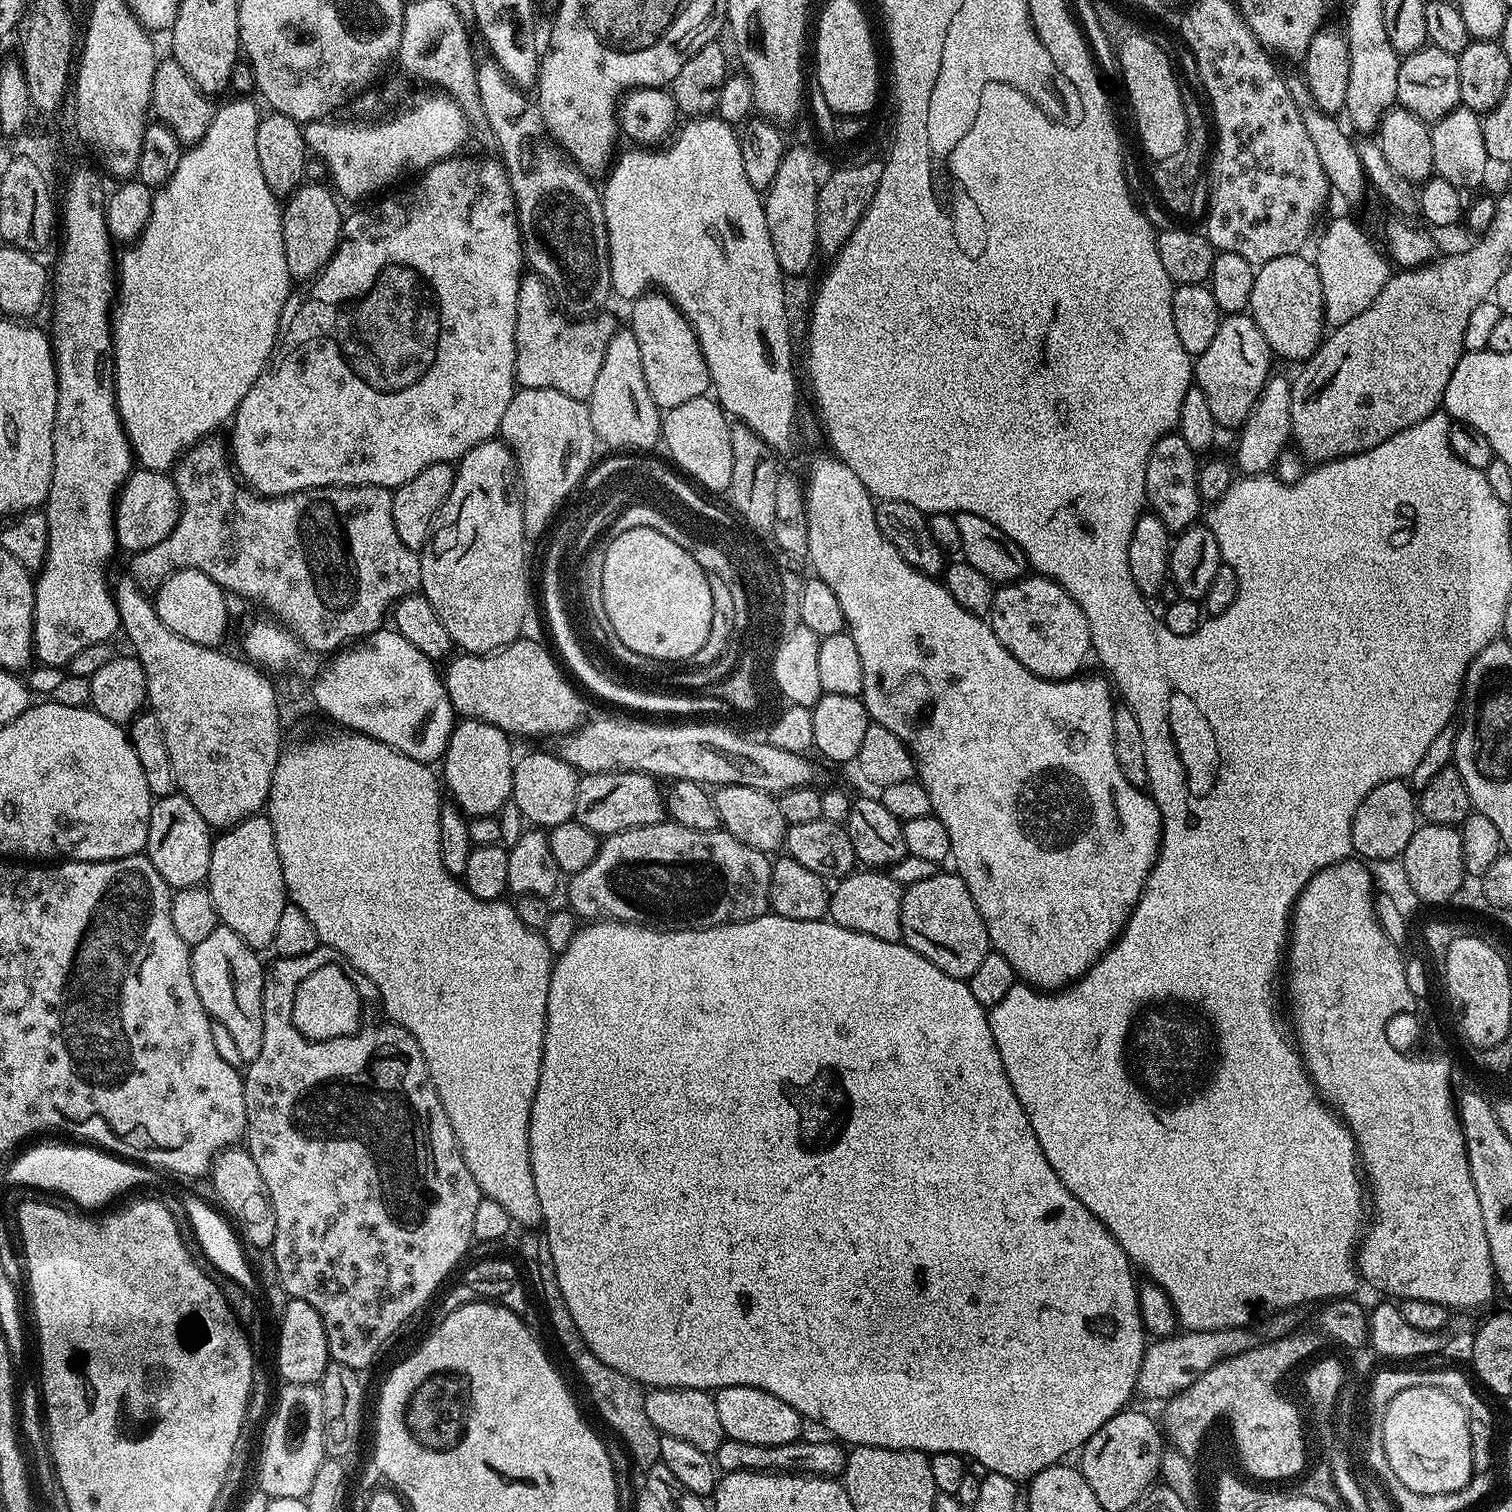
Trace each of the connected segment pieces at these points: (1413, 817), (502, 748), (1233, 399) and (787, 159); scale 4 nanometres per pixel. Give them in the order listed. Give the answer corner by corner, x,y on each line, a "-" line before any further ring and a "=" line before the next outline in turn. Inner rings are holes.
1403,779
1382,782
1378,786
1374,786
1374,790
1370,790
1370,794
1366,794
1366,798
1362,798
1362,802
1354,814
1353,853
1368,862
1403,857
1406,842
1410,842
1417,827
1418,800
1413,789
=
464,718
453,727
442,757
442,784
447,795
448,792
452,795
449,796
451,803
465,816
496,816
500,807
512,799
514,755
511,742
509,733
481,720
=
1228,314
1221,319
1218,334
1214,334
1214,342
1206,346
1194,364
1195,387
1205,394
1207,405
1221,429
1236,430
1243,425
1273,371
1272,360
1274,353
1251,315
=
789,147
782,158
782,166
778,166
778,174
774,174
774,182
763,197
766,230
770,230
770,243
785,277
802,275
818,256
819,189
815,154
808,148

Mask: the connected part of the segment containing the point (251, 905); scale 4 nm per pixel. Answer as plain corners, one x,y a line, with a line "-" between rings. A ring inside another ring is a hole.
267,815
248,816
231,828
223,829
213,839
206,887
219,923
234,930
251,948
271,949
274,930
289,899
284,891
282,862
274,846
274,830

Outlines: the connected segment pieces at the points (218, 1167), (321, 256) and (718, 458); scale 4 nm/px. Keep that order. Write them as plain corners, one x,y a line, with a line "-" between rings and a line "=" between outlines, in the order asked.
233,1146
217,1154
216,1159
212,1161
211,1176
212,1188
220,1199
219,1207
242,1237
243,1243
253,1244
254,1247
264,1250
271,1249
276,1229
274,1210
266,1190
266,1182
262,1182
262,1173
259,1172
254,1158
250,1158
247,1147
=
305,182
282,204
280,214
282,250
286,250
288,274
296,282
300,282
300,280
308,282
319,276
322,269
330,262
340,241
345,213
340,212
341,201
338,199
337,193
327,183
324,184
=
705,394
690,398
690,402
682,402
682,406
674,406
663,413
662,444
672,455
671,463
685,477
691,478
701,489
709,488
712,492
724,494
734,470
734,450
730,450
731,429
732,424
724,409
711,395

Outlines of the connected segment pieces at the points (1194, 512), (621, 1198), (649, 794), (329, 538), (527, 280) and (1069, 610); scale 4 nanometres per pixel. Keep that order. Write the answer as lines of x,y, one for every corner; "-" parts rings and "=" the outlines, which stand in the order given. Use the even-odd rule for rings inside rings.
1178,434
1160,436
1148,455
1146,462
1146,482
1144,495
1147,507
1169,530
1169,533
1179,534
1190,525
1197,523
1202,516
1200,504
1200,486
1198,483
1197,453
1192,452
1184,438
=
765,914
765,915
762,915
762,916
759,916
759,917
758,917
758,918
754,918
754,919
753,919
753,920
743,920
743,921
742,921
742,922
738,922
738,923
737,923
737,924
719,924
719,925
718,925
718,926
714,926
714,927
713,927
713,928
690,928
690,929
687,929
687,930
657,930
657,929
655,929
655,928
653,928
653,927
651,927
651,926
641,926
641,925
638,925
638,924
626,924
626,923
623,923
623,922
621,922
621,921
618,921
618,920
602,920
602,921
599,921
599,922
588,922
588,923
585,923
585,924
584,924
584,925
583,925
583,926
584,926
584,927
585,927
585,928
580,928
580,929
578,929
578,930
577,930
577,932
576,932
576,933
574,933
574,934
573,934
573,936
572,936
572,937
570,937
570,938
569,938
569,940
568,940
568,945
566,945
566,946
565,946
565,948
564,948
564,953
562,953
562,954
561,954
561,956
560,956
560,953
559,953
559,955
557,955
557,956
556,956
556,957
555,957
555,960
554,960
554,963
553,963
553,965
552,965
552,973
551,973
551,974
550,974
550,990
549,990
549,991
548,991
548,997
547,997
547,998
546,998
546,1030
545,1030
545,1031
544,1031
544,1053
543,1053
543,1054
542,1054
542,1066
541,1066
541,1067
540,1067
540,1077
539,1077
539,1078
538,1078
538,1088
537,1088
537,1090
536,1090
536,1093
535,1093
535,1094
534,1094
534,1102
533,1102
533,1103
532,1103
532,1109
531,1109
531,1110
530,1110
530,1126
529,1126
529,1127
528,1127
528,1153
529,1153
529,1154
530,1154
530,1170
531,1170
531,1171
532,1171
532,1177
533,1177
533,1178
534,1178
534,1190
538,1190
538,1206
539,1206
539,1207
540,1207
540,1219
541,1219
541,1221
542,1221
542,1229
543,1229
543,1228
544,1228
544,1232
545,1232
545,1234
546,1234
546,1235
548,1235
548,1236
545,1236
545,1237
546,1237
546,1242
547,1242
547,1243
548,1243
548,1245
549,1245
549,1246
550,1246
550,1254
551,1254
551,1255
552,1255
552,1257
553,1257
553,1258
554,1258
554,1270
555,1270
555,1271
556,1271
556,1273
557,1273
557,1274
558,1274
558,1290
562,1290
562,1298
566,1298
566,1306
567,1306
567,1307
568,1307
568,1309
569,1309
569,1310
570,1310
570,1318
574,1318
574,1326
578,1326
578,1330
579,1330
579,1331
580,1331
580,1333
581,1333
581,1334
582,1334
582,1338
583,1338
583,1339
584,1339
584,1341
585,1341
585,1342
586,1342
586,1346
590,1346
590,1350
591,1350
591,1351
592,1351
592,1353
593,1353
593,1354
594,1354
594,1355
595,1355
595,1356
597,1356
597,1357
598,1357
598,1358
599,1358
599,1360
601,1360
601,1361
602,1361
602,1362
606,1362
606,1366
614,1366
614,1370
618,1370
618,1371
619,1371
619,1372
621,1372
621,1373
622,1373
622,1374
626,1374
626,1375
627,1375
627,1376
628,1376
628,1377
630,1377
630,1379
632,1379
632,1380
635,1380
635,1381
636,1381
636,1383
637,1383
637,1384
639,1384
639,1385
641,1385
641,1386
647,1386
647,1387
648,1387
648,1388
697,1388
697,1389
698,1389
698,1390
702,1390
702,1391
703,1391
703,1392
712,1392
712,1391
713,1391
713,1390
719,1390
719,1389
721,1389
721,1388
725,1388
725,1387
726,1387
726,1386
754,1386
754,1387
755,1387
755,1388
761,1388
761,1389
762,1389
762,1390
766,1390
766,1391
767,1391
767,1392
769,1392
769,1393
770,1393
770,1394
774,1394
774,1395
775,1395
775,1396
777,1396
777,1397
778,1397
778,1398
782,1398
782,1402
786,1402
786,1403
787,1403
787,1404
789,1404
789,1405
790,1405
790,1406
794,1406
794,1410
798,1410
798,1411
799,1411
799,1412
800,1412
800,1414
801,1414
801,1417
804,1417
804,1418
807,1418
807,1419
808,1419
808,1416
809,1416
809,1418
810,1418
810,1419
812,1419
812,1420
817,1420
817,1422
818,1422
818,1423
820,1423
820,1424
825,1424
825,1426
826,1426
826,1427
828,1427
828,1428
829,1428
829,1430
830,1430
830,1431
832,1431
832,1432
833,1432
833,1434
834,1434
834,1435
836,1435
836,1436
837,1436
837,1437
836,1437
836,1436
833,1436
833,1437
835,1437
835,1439
836,1439
836,1440
837,1440
837,1441
840,1441
840,1442
843,1442
843,1443
844,1443
844,1444
845,1444
845,1445
848,1445
848,1446
855,1446
855,1445
858,1445
858,1444
865,1444
865,1445
866,1445
866,1446
874,1446
874,1447
875,1447
875,1448
893,1448
893,1449
894,1449
894,1450
902,1450
902,1449
903,1449
903,1448
906,1448
906,1449
909,1449
909,1450
915,1450
915,1451
917,1451
917,1452
922,1452
922,1453
925,1453
925,1454
931,1454
931,1453
934,1453
934,1452
957,1452
957,1454
959,1454
959,1456
963,1456
963,1457
965,1457
965,1458
967,1458
967,1459
968,1459
968,1460
969,1460
969,1461
972,1461
972,1460
977,1460
977,1462
978,1462
978,1463
980,1463
980,1464
981,1464
981,1466
982,1466
982,1467
984,1467
984,1468
989,1468
989,1470
990,1470
990,1471
992,1471
992,1472
993,1472
993,1474
994,1474
994,1475
996,1475
996,1476
1005,1476
1005,1478
1006,1478
1006,1479
1008,1479
1008,1480
1024,1480
1024,1481
1023,1481
1023,1482
1028,1482
1028,1481
1031,1481
1031,1479
1032,1479
1032,1477
1033,1477
1033,1476
1036,1476
1036,1475
1038,1475
1038,1474
1039,1474
1039,1472
1040,1472
1040,1471
1042,1471
1042,1470
1043,1470
1043,1469
1044,1469
1044,1468
1049,1468
1049,1467
1050,1467
1050,1465
1051,1465
1051,1464
1059,1464
1059,1463
1061,1463
1061,1461
1063,1461
1063,1460
1064,1460
1064,1459
1065,1459
1065,1458
1068,1458
1068,1455
1070,1455
1070,1454
1071,1454
1071,1452
1072,1452
1072,1451
1073,1451
1073,1452
1072,1452
1072,1455
1073,1455
1073,1453
1075,1453
1075,1452
1076,1452
1076,1451
1077,1451
1077,1450
1079,1450
1079,1449
1081,1449
1081,1448
1083,1448
1083,1446
1084,1446
1084,1443
1085,1443
1085,1442
1086,1442
1086,1441
1087,1441
1087,1440
1089,1440
1089,1439
1090,1439
1090,1437
1091,1437
1091,1436
1093,1436
1093,1435
1094,1435
1094,1433
1095,1433
1095,1432
1097,1432
1097,1431
1098,1431
1098,1430
1099,1430
1099,1429
1100,1429
1100,1427
1102,1427
1102,1425
1104,1425
1104,1424
1105,1424
1105,1422
1106,1422
1106,1421
1107,1421
1107,1420
1109,1420
1109,1419
1110,1419
1110,1418
1114,1418
1114,1417
1115,1417
1115,1416
1116,1416
1116,1415
1118,1415
1118,1413
1120,1413
1120,1412
1122,1412
1122,1411
1125,1411
1125,1408
1126,1408
1126,1404
1124,1404
1124,1402
1125,1402
1125,1401
1126,1401
1126,1400
1127,1400
1127,1399
1128,1399
1128,1398
1129,1398
1129,1396
1130,1396
1130,1394
1131,1394
1131,1395
1132,1395
1132,1393
1133,1393
1133,1392
1134,1392
1134,1391
1135,1391
1135,1385
1136,1385
1136,1378
1137,1378
1137,1376
1138,1376
1138,1370
1139,1370
1139,1369
1140,1369
1140,1362
1141,1362
1141,1360
1142,1360
1142,1358
1143,1358
1143,1357
1144,1357
1144,1350
1145,1350
1145,1347
1146,1347
1146,1333
1145,1333
1145,1331
1144,1331
1144,1324
1143,1324
1143,1323
1141,1323
1141,1321
1140,1321
1140,1303
1139,1303
1139,1301
1138,1301
1138,1282
1137,1282
1137,1280
1136,1280
1136,1281
1135,1281
1135,1280
1134,1280
1134,1279
1133,1279
1133,1278
1132,1278
1132,1272
1133,1272
1133,1273
1134,1273
1134,1268
1133,1268
1133,1265
1132,1265
1132,1264
1131,1264
1131,1263
1130,1263
1130,1261
1129,1261
1129,1258
1128,1258
1128,1255
1126,1255
1126,1253
1125,1253
1125,1252
1124,1252
1124,1251
1123,1251
1123,1250
1122,1250
1122,1246
1118,1246
1118,1242
1117,1242
1117,1241
1116,1241
1116,1240
1115,1240
1115,1239
1114,1239
1114,1238
1113,1238
1113,1237
1112,1237
1112,1235
1110,1235
1110,1233
1108,1233
1108,1228
1107,1228
1107,1226
1106,1226
1106,1225
1104,1225
1104,1224
1103,1224
1103,1223
1102,1223
1102,1222
1098,1222
1098,1218
1094,1218
1094,1214
1090,1214
1090,1210
1086,1210
1086,1206
1082,1206
1082,1202
1078,1202
1078,1198
1074,1198
1074,1194
1070,1194
1070,1190
1066,1190
1066,1186
1062,1186
1062,1182
1061,1182
1061,1181
1060,1181
1060,1179
1059,1179
1059,1178
1058,1178
1058,1174
1054,1174
1054,1170
1053,1170
1053,1169
1052,1169
1052,1167
1051,1167
1051,1166
1050,1166
1050,1162
1046,1162
1046,1154
1042,1154
1042,1146
1038,1146
1038,1138
1034,1138
1034,1130
1033,1130
1033,1129
1032,1129
1032,1127
1031,1127
1031,1126
1030,1126
1030,1122
1029,1122
1029,1121
1028,1121
1028,1119
1027,1119
1027,1118
1026,1118
1026,1110
1022,1110
1022,1102
1018,1102
1018,1098
1017,1098
1017,1097
1016,1097
1016,1095
1015,1095
1015,1094
1014,1094
1014,1090
1013,1090
1013,1089
1012,1089
1012,1087
1011,1087
1011,1086
1010,1086
1010,1078
1006,1078
1006,1070
1005,1070
1005,1069
1004,1069
1004,1067
1003,1067
1003,1066
1002,1066
1002,1058
1001,1058
1001,1057
1000,1057
1000,1055
999,1055
999,1054
998,1054
998,1046
997,1046
997,1045
996,1045
996,1043
995,1043
995,1042
994,1042
994,1034
993,1034
993,1033
992,1033
992,1031
991,1031
991,1030
990,1030
990,1022
989,1022
989,1021
988,1021
988,1012
987,1012
987,1011
986,1011
986,1010
985,1010
985,1009
984,1009
984,1007
982,1007
982,1005
981,1005
981,1004
980,1004
980,1003
979,1003
979,1002
978,1002
978,998
974,998
974,994
970,994
970,990
969,990
969,989
968,989
968,985
967,985
967,983
965,983
965,981
963,981
963,980
959,980
959,979
958,979
958,978
950,978
950,974
946,974
946,973
945,973
945,972
943,972
943,971
942,971
942,970
938,970
938,966
934,966
934,962
930,962
930,961
929,961
929,960
927,960
927,959
926,959
926,958
922,958
922,954
918,954
918,953
917,953
917,952
915,952
915,951
914,951
914,950
913,950
913,949
912,949
912,948
909,948
909,947
908,947
908,945
907,945
907,944
905,944
905,943
903,943
903,942
897,942
897,941
895,941
895,940
883,940
883,939
882,939
882,938
874,938
874,937
873,937
873,936
871,936
871,935
870,935
870,934
862,934
862,933
861,933
861,932
855,932
855,931
854,931
854,930
846,930
846,929
845,929
845,928
843,928
843,927
842,927
842,926
838,926
838,925
837,925
837,924
834,924
834,923
832,923
832,921
831,921
831,919
828,919
828,918
825,918
825,919
823,919
823,920
795,920
795,919
794,919
794,918
786,918
786,917
785,917
785,916
778,916
778,915
775,915
775,914
=
590,772
577,779
574,818
601,838
647,824
659,824
665,816
662,788
655,776
641,772
=
213,434
193,444
187,452
176,461
176,467
171,469
170,475
176,481
176,489
180,495
180,517
170,530
170,534
158,546
150,546
146,550
135,553
128,564
127,575
140,588
155,590
172,572
179,568
193,568
202,574
206,574
216,585
224,589
225,593
241,596
244,600
253,600
264,608
269,608
271,615
283,627
287,628
305,649
313,648
316,652
328,652
339,649
349,642
359,641
371,632
379,632
389,615
390,609
397,600
403,596
413,595
420,586
420,557
411,552
406,546
402,546
402,538
398,538
398,530
394,530
394,514
392,513
392,492
387,488
378,486
354,486
346,488
307,488
301,492
288,492
285,496
262,496
252,491
238,479
233,465
230,463
230,452
219,440
219,435
=
525,271
518,286
516,311
517,385
520,388
558,390
575,400
587,401
594,390
598,370
602,370
606,346
618,327
614,317
604,315
569,318
554,303
548,283
537,272
=
1025,574
1010,584
996,588
990,623
998,642
1022,662
1026,670
1044,680
1070,680
1081,671
1084,659
1090,656
1092,639
1086,614
1049,576

